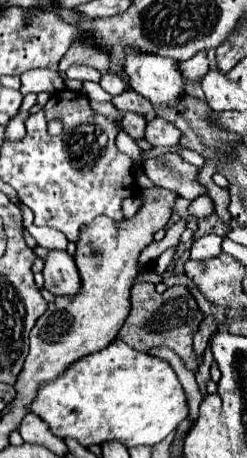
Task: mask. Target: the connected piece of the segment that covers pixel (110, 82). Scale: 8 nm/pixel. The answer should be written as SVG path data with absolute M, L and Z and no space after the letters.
M103 75L101 81L99 81L99 85L101 85L109 95L117 95L117 93L121 93L121 91L127 89L125 85L121 85L121 79L119 79L117 75Z

